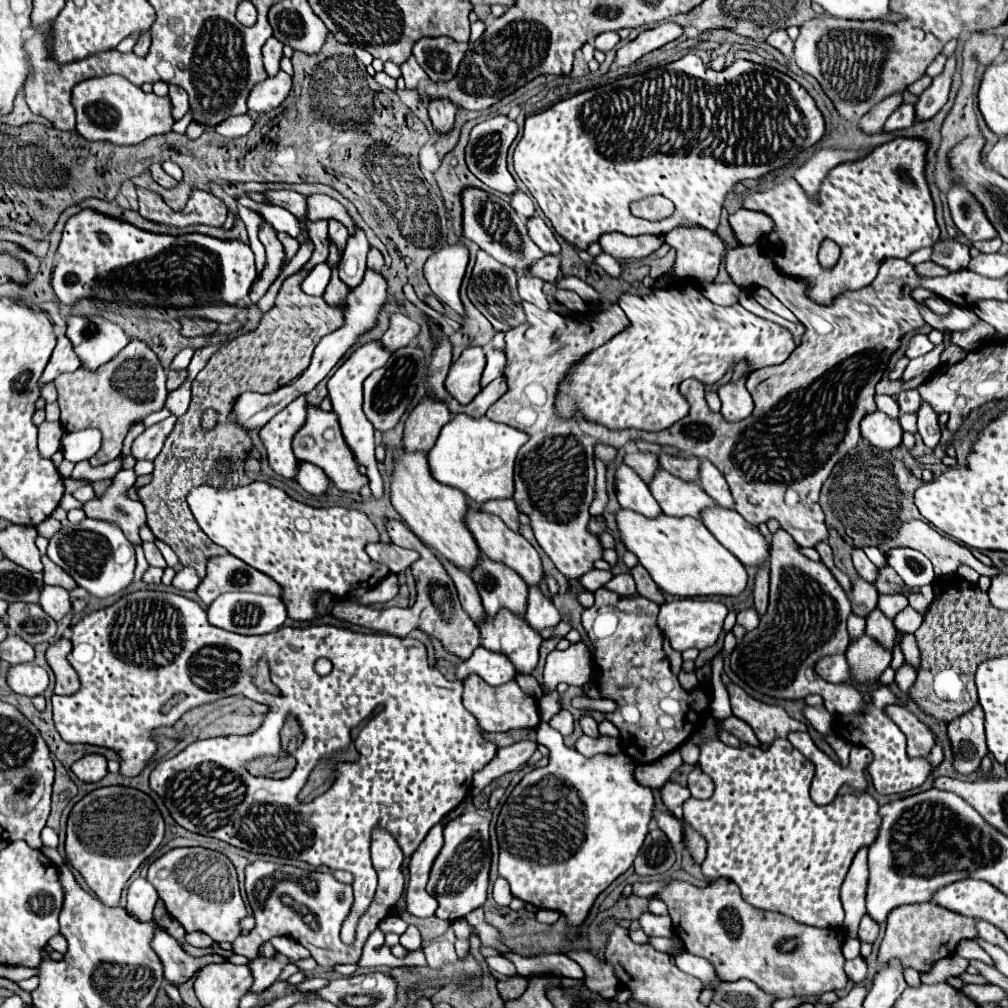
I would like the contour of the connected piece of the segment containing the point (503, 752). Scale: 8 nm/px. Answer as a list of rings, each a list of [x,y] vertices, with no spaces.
[[[519,741],[519,743],[511,745],[511,747],[499,749],[497,755],[491,759],[491,763],[485,765],[481,771],[477,771],[473,775],[471,795],[479,795],[481,789],[487,787],[493,779],[497,779],[497,777],[525,765],[535,749],[537,749],[537,743],[531,743],[531,741]]]

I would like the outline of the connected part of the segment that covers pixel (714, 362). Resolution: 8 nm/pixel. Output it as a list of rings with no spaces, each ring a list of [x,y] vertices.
[[[691,281],[671,283],[663,289],[653,289],[653,293],[643,297],[637,295],[619,297],[619,305],[631,321],[629,327],[625,327],[605,345],[581,357],[565,373],[565,377],[557,385],[555,395],[557,417],[573,419],[581,415],[587,421],[599,423],[613,431],[621,429],[661,431],[665,427],[671,427],[689,411],[689,404],[679,392],[679,383],[683,379],[693,377],[699,379],[701,383],[715,383],[739,361],[749,361],[753,369],[761,369],[785,361],[795,349],[793,337],[787,329],[749,313],[741,305],[729,307],[715,305],[703,295],[701,287],[695,287],[695,283]]]

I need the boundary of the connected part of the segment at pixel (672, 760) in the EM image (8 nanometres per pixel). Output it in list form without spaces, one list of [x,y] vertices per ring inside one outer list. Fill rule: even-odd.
[[[679,749],[667,753],[665,757],[653,761],[653,763],[645,763],[645,765],[637,765],[635,767],[635,779],[641,785],[647,785],[651,789],[661,789],[667,781],[669,775],[681,765],[681,753]]]

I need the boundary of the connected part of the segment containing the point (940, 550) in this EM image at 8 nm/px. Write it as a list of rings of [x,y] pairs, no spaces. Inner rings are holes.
[[[925,521],[903,523],[897,537],[887,541],[881,549],[885,551],[889,547],[909,547],[909,549],[921,551],[933,563],[937,577],[953,575],[961,565],[967,565],[975,569],[979,575],[987,575],[987,577],[993,577],[999,573],[995,567],[987,567],[979,559],[975,559],[965,545],[959,545],[953,539],[941,535]]]

